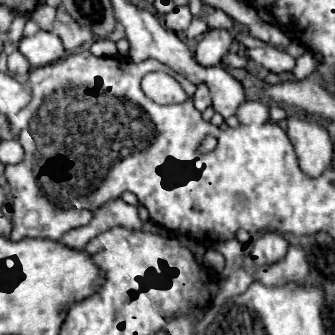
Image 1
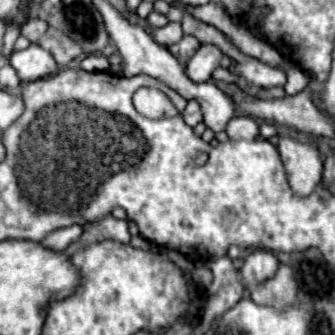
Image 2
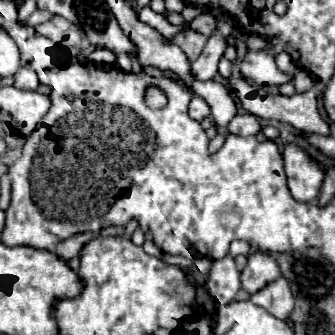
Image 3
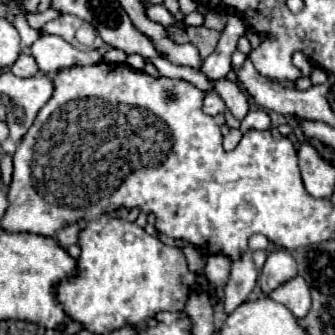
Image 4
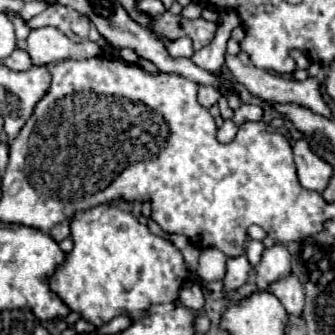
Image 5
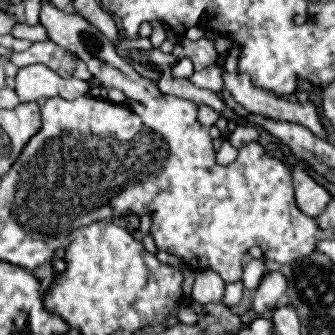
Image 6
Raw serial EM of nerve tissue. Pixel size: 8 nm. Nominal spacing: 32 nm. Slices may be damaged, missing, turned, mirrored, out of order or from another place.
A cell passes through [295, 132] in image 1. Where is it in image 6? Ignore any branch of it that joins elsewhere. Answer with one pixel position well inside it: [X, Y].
[312, 199]

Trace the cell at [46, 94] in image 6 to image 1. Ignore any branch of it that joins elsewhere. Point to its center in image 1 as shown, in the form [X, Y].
[47, 47]

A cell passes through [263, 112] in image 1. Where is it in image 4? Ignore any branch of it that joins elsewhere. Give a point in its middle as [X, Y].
[254, 121]

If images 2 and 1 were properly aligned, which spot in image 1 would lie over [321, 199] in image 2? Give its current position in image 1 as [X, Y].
[331, 183]

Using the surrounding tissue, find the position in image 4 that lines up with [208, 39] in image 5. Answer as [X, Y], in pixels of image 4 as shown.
[213, 47]

